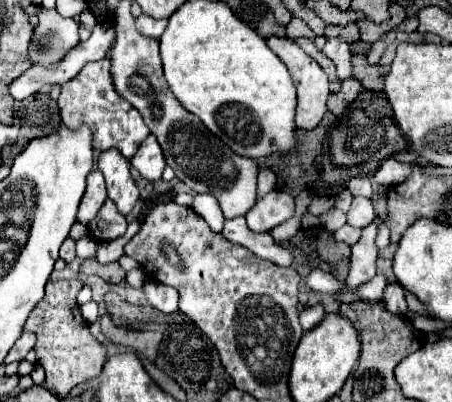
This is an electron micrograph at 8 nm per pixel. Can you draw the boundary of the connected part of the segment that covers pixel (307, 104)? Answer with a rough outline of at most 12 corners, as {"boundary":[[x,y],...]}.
{"boundary":[[266,39],[298,91],[296,127],[314,129],[328,77],[292,39]]}

